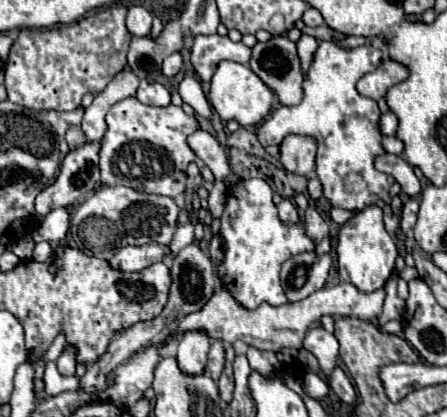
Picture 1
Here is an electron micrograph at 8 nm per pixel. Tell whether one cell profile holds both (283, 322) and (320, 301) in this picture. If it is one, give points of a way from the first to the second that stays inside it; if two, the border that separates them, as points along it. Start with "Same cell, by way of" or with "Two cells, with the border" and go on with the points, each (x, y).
Same cell, by way of (304, 317)

